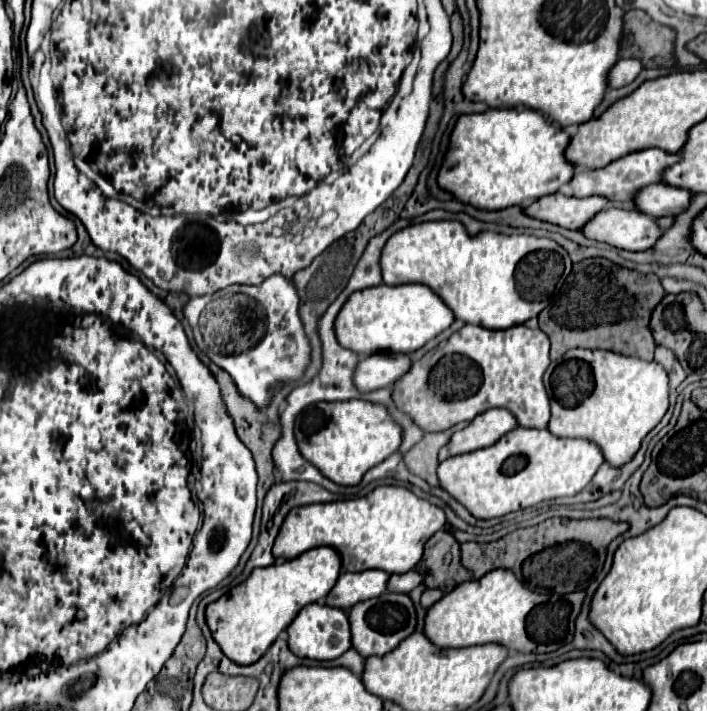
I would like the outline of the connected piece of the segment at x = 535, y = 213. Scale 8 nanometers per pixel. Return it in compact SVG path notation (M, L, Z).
M550 194L526 206L524 212L530 218L538 218L562 228L576 230L584 224L582 220L590 220L594 214L598 214L606 206L608 206L608 200L602 196L572 198L564 194Z

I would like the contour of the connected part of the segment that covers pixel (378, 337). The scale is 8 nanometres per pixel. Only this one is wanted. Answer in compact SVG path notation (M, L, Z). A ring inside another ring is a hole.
M424 284L404 286L374 286L352 292L334 320L334 332L338 342L356 352L358 356L370 356L374 352L414 352L422 348L436 334L446 330L454 322L452 310Z

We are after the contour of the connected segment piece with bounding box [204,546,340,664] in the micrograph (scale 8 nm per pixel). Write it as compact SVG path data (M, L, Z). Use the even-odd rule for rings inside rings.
M328 546L312 548L304 552L304 556L284 564L256 568L242 584L206 606L206 624L226 658L236 664L252 664L270 648L278 634L288 628L300 608L322 600L332 590L338 576L340 556Z

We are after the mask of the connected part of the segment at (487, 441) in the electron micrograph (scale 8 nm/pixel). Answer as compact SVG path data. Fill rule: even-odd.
M492 408L484 414L478 414L464 430L454 432L450 442L440 450L438 458L450 458L466 452L474 452L478 448L488 448L498 442L506 432L516 428L514 416L504 408Z

